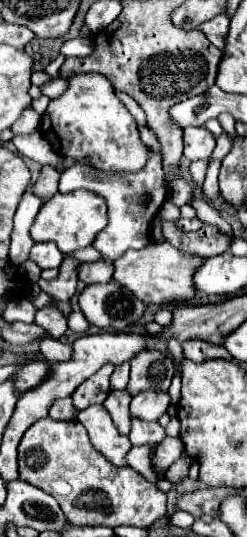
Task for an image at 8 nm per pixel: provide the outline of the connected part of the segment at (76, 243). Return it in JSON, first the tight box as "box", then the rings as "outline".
{"box":[31,189,107,253],"outline":[[[85,189],[73,193],[55,193],[41,205],[31,227],[31,237],[35,241],[53,241],[61,253],[71,253],[91,245],[95,235],[107,225],[105,215],[107,215],[105,199],[97,193]]]}

